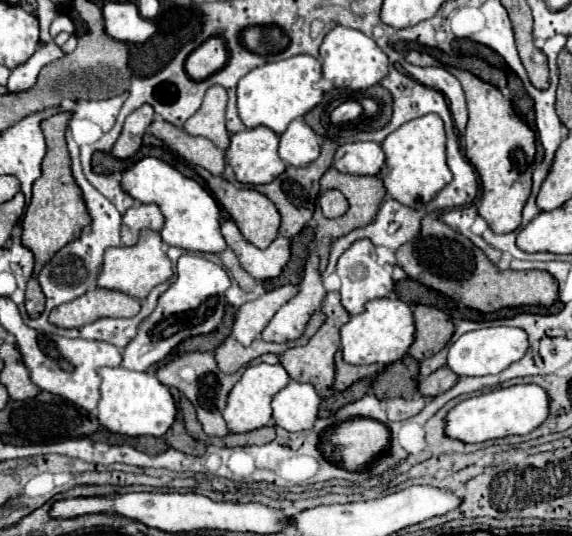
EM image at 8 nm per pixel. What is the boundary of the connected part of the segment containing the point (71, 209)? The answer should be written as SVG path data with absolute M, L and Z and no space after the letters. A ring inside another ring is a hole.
M56 113L54 117L42 121L42 131L46 137L48 153L42 161L42 177L32 187L32 201L22 221L22 241L28 249L32 249L34 259L36 259L32 279L28 281L28 287L26 287L26 311L30 317L42 315L44 305L46 305L44 291L40 289L40 283L36 281L40 269L52 259L56 251L60 251L70 241L78 239L82 229L90 225L92 221L86 211L80 187L76 185L76 179L72 177L72 169L70 169L70 153L66 149L66 139L64 139L70 119L72 119L72 113Z

